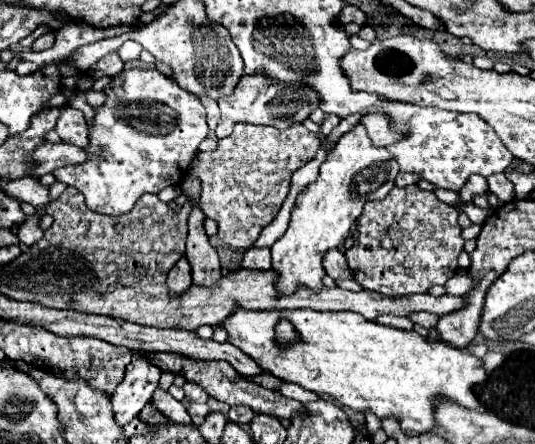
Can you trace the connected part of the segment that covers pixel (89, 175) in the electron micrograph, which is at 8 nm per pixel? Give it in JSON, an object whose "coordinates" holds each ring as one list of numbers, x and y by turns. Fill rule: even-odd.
{"coordinates":[[126,68,108,84,104,90,108,100,104,106,96,108,94,126,90,130,90,144,86,152,90,154,88,162,80,166,64,166,54,170,56,180,78,188,86,196,86,206,100,214,120,216,130,212,134,202,144,194,158,194,164,186,178,184,198,152,198,144,208,136,206,110,194,94,182,90,172,78,164,76,156,68]]}

